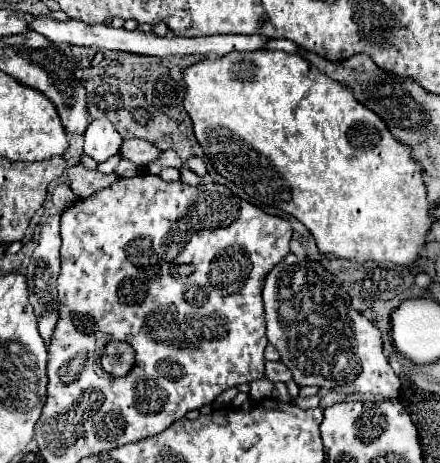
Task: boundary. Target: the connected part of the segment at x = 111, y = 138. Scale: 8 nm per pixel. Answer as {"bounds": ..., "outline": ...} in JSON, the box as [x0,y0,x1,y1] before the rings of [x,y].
{"bounds":[84,119,122,161],"outline":[[[94,119],[84,133],[84,153],[96,161],[106,161],[120,149],[122,137],[108,119]]]}

